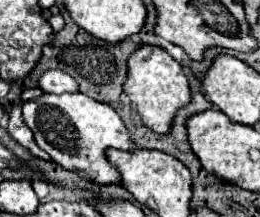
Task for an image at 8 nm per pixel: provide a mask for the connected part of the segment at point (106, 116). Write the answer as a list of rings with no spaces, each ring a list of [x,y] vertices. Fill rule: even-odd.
[[[66,92],[66,94],[42,94],[34,100],[22,104],[22,118],[26,126],[34,132],[36,144],[50,154],[50,160],[60,164],[62,168],[76,170],[86,174],[86,178],[98,184],[120,182],[118,170],[106,160],[106,148],[132,150],[136,148],[130,142],[130,134],[116,114],[114,108],[92,100],[82,92]]]

